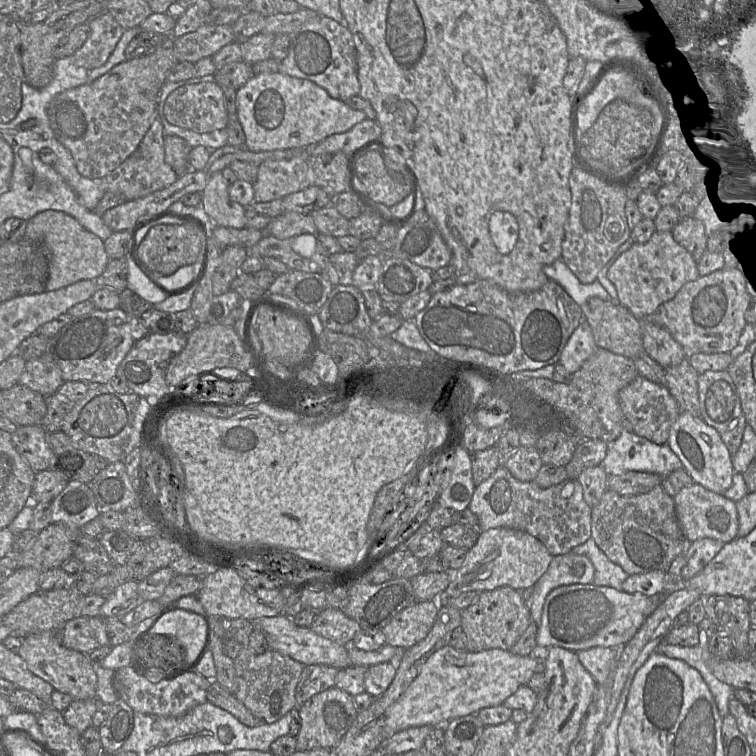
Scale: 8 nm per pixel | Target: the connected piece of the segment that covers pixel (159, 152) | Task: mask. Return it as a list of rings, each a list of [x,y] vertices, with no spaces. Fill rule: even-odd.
[[[155,108],[155,112],[153,113],[153,121],[151,123],[151,126],[149,127],[148,131],[144,135],[137,150],[129,158],[127,158],[125,161],[123,161],[117,168],[115,168],[112,172],[110,172],[105,177],[101,178],[102,179],[102,189],[104,192],[111,191],[111,192],[120,193],[125,197],[126,201],[131,201],[131,200],[135,200],[138,198],[142,198],[142,197],[147,196],[157,190],[161,190],[163,188],[168,187],[169,185],[173,184],[177,180],[178,176],[179,175],[177,175],[177,173],[172,169],[172,167],[165,161],[163,126],[161,124],[160,119],[159,119],[159,116],[157,117],[157,115],[156,115],[156,108]]]

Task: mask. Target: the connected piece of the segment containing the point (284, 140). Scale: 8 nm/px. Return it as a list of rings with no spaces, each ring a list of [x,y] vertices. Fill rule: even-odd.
[[[281,72],[253,75],[236,93],[237,115],[245,133],[244,148],[252,152],[311,148],[327,137],[344,133],[367,119],[361,110],[352,109],[346,102],[332,98],[314,82],[292,77]]]

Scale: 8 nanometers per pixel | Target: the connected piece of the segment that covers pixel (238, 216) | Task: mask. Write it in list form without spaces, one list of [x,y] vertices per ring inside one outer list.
[[[222,172],[214,173],[201,192],[203,208],[215,225],[243,229],[247,227],[246,208],[230,199],[229,185]]]

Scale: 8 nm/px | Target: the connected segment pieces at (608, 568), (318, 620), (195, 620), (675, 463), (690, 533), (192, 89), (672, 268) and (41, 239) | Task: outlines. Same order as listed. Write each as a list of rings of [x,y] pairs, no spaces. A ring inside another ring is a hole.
[[[591,537],[585,543],[571,549],[569,553],[583,555],[590,559],[595,568],[592,584],[622,590],[622,584],[628,574],[598,548]]]
[[[325,607],[317,612],[310,628],[317,634],[340,645],[350,646],[360,625],[344,614],[341,609]]]
[[[172,609],[163,614],[149,629],[149,635],[151,634],[167,634],[179,640],[186,650],[186,666],[181,668],[184,669],[192,665],[204,643],[209,639],[209,622],[208,618],[192,611]]]
[[[623,430],[616,440],[607,444],[607,453],[602,462],[607,475],[635,471],[664,477],[683,469],[682,462],[668,444],[657,445],[633,432]]]
[[[695,483],[682,488],[673,500],[676,517],[686,541],[712,538],[726,544],[737,538],[739,524],[734,501]]]
[[[213,80],[198,84],[183,85],[167,97],[163,113],[168,123],[196,133],[209,133],[226,129],[228,113],[222,88]]]
[[[660,231],[655,232],[645,244],[634,243],[608,271],[608,278],[617,290],[619,303],[641,321],[651,318],[685,284],[699,277],[698,263],[690,253],[674,240],[672,232]]]
[[[46,210],[29,219],[24,238],[38,242],[46,249],[49,261],[47,291],[66,287],[79,280],[97,279],[110,260],[104,241],[84,228],[77,219],[62,211]]]

